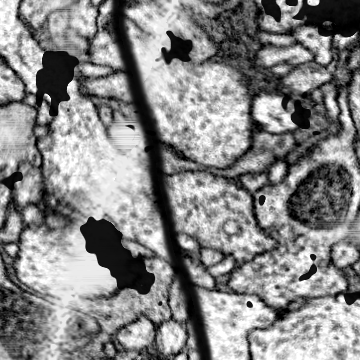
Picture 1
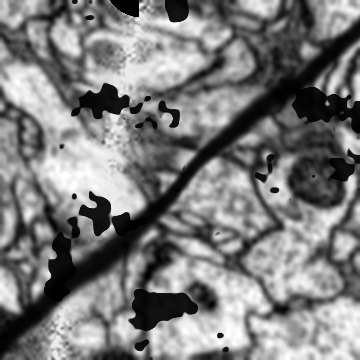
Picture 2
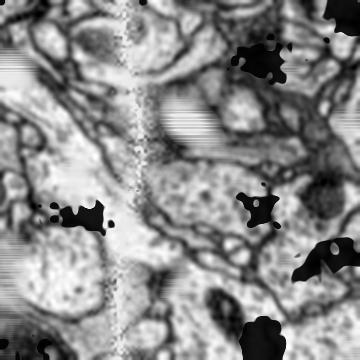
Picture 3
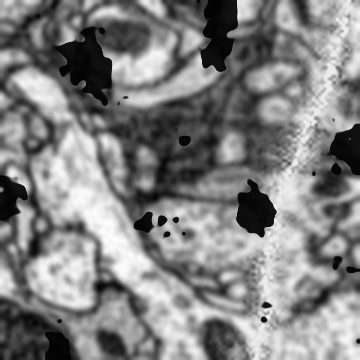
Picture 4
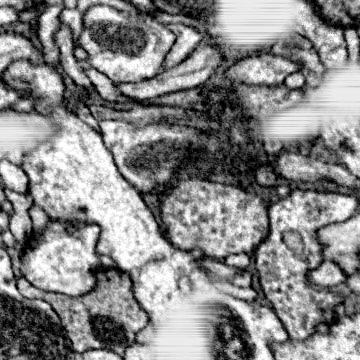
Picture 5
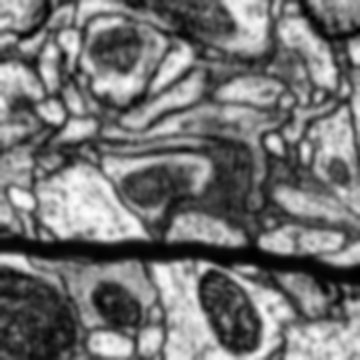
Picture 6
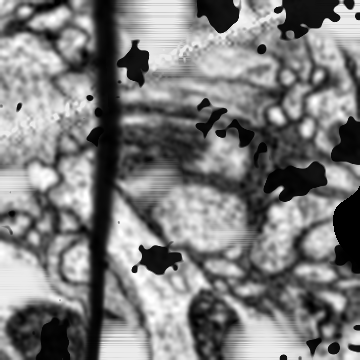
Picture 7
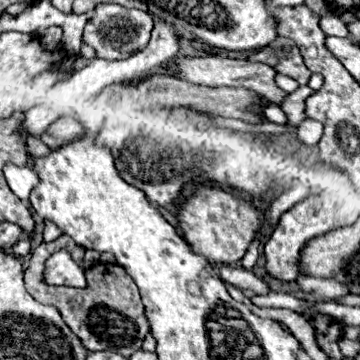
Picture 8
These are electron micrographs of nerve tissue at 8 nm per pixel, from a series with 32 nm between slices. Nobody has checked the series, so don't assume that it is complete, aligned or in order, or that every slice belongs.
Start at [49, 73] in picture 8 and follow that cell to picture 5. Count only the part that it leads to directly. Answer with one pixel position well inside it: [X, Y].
[72, 176]

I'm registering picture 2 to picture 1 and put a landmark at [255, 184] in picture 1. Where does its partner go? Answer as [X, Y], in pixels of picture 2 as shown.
[249, 162]

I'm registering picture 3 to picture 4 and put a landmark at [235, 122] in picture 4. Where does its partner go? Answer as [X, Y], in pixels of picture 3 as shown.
[242, 91]

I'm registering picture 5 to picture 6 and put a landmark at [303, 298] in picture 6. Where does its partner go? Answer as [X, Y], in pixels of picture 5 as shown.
[298, 322]

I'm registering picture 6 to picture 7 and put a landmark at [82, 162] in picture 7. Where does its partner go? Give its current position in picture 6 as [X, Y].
[54, 188]

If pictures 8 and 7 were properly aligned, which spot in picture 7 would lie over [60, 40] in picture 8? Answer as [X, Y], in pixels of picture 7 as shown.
[85, 44]

